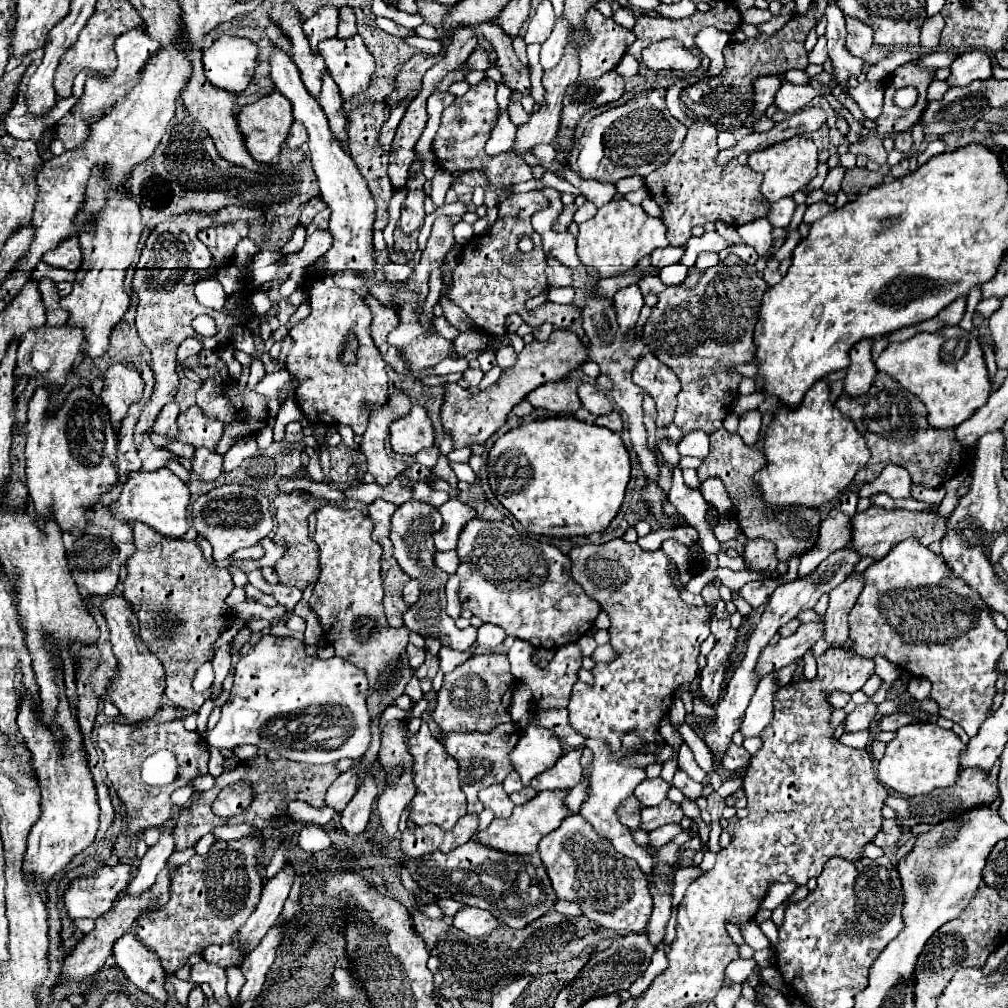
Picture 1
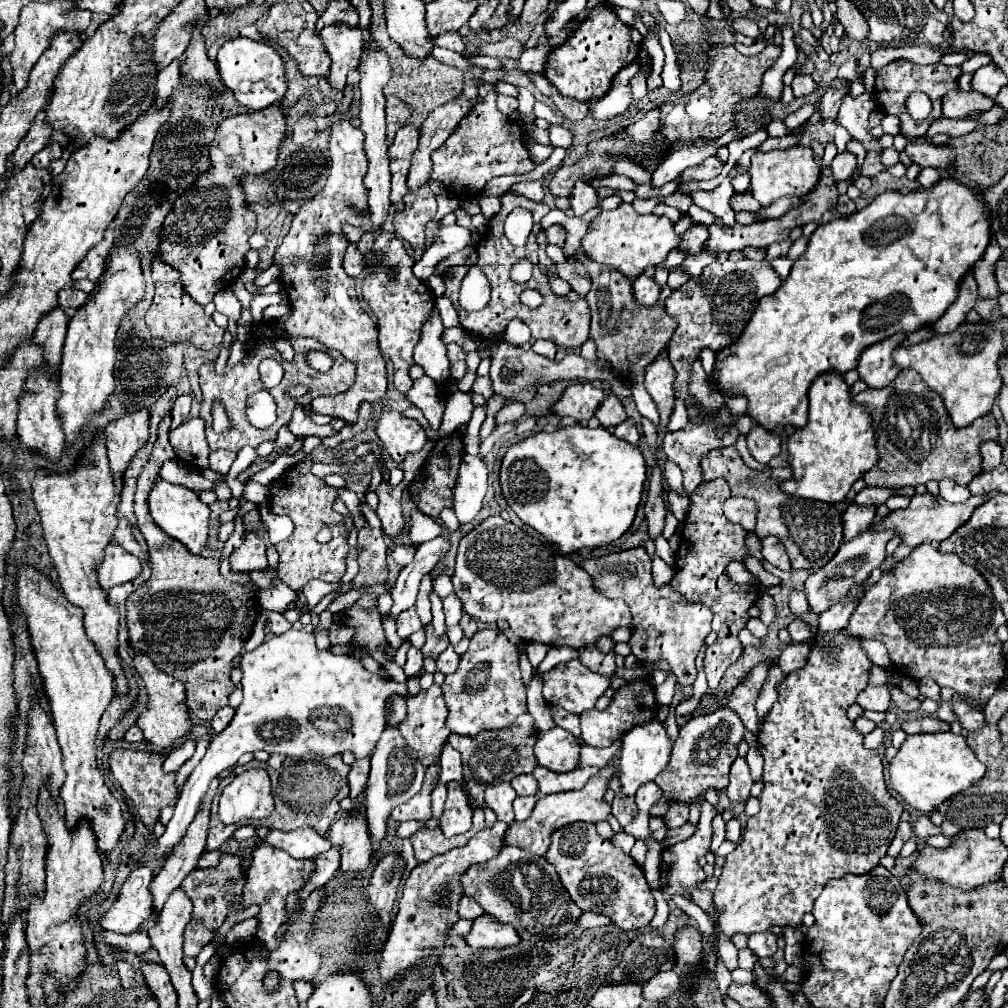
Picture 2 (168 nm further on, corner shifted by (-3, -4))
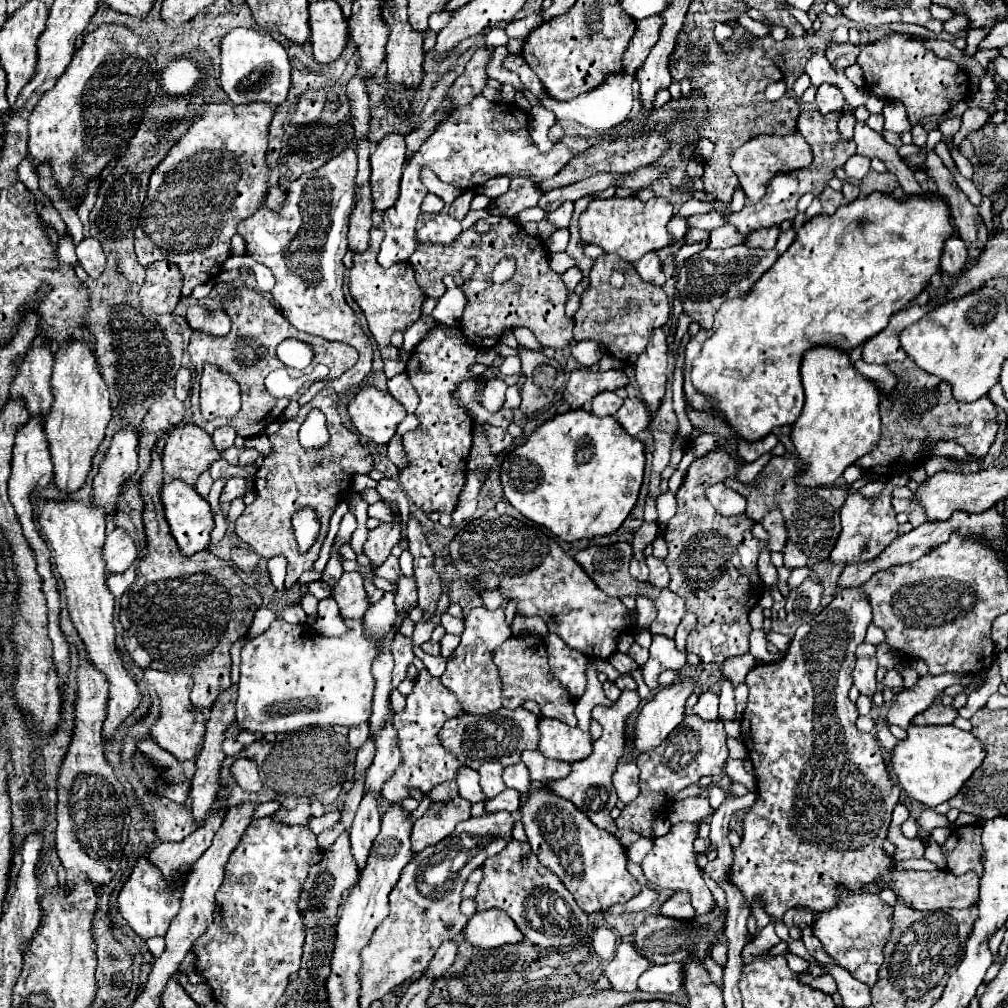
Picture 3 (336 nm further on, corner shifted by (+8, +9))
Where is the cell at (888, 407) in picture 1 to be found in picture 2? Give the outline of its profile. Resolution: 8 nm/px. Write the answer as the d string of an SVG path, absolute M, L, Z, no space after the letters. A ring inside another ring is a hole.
M902 370L886 388L856 394L854 402L870 408L876 434L878 464L874 470L864 474L868 486L904 488L926 484L928 480L940 482L944 478L952 478L956 484L968 486L968 482L982 472L980 444L998 438L992 414L978 418L966 428L954 428L942 398L932 392L914 370Z

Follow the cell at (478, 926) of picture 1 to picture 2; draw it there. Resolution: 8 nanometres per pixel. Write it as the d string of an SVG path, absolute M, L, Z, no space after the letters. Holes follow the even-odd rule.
M482 914L474 918L472 930L464 936L464 940L472 948L504 948L520 942L520 936L512 926L496 922L496 918Z

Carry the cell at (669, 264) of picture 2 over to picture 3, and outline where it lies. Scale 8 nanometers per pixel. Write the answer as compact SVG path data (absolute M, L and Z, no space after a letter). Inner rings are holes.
M690 227L685 234L685 244L691 244L695 242L707 241L710 232L707 230L701 230L696 227Z

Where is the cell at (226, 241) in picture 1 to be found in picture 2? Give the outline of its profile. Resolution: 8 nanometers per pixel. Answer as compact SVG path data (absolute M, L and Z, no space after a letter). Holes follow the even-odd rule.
M278 104L268 106L264 110L258 110L258 112L246 112L246 114L226 118L218 126L216 140L210 146L212 170L208 174L200 176L196 180L196 184L188 192L184 192L184 196L180 196L176 200L176 206L172 208L172 212L166 216L166 220L162 224L160 254L162 254L164 262L168 262L172 268L176 268L182 274L184 290L202 306L212 302L212 298L218 290L230 286L246 266L244 256L250 250L248 240L256 228L256 214L248 212L246 202L244 202L244 194L238 188L238 178L244 172L264 174L264 172L272 170L276 166L278 148L286 138L286 130L288 130L286 114Z

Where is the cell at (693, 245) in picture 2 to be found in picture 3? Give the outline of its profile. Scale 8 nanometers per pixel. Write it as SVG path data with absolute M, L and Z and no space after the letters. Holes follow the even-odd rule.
M711 211L711 213L705 213L705 215L693 215L687 219L687 223L691 227L699 227L699 229L717 229L721 225L725 225L725 213L721 211Z

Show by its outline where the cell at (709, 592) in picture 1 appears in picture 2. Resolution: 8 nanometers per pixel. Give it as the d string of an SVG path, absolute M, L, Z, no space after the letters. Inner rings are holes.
M716 478L710 482L702 482L698 490L690 496L692 504L688 510L688 516L684 520L684 530L680 536L680 548L676 552L676 574L672 578L672 586L690 602L702 602L710 606L714 614L720 614L722 628L718 632L718 640L706 648L704 656L704 672L708 676L708 686L716 688L726 672L726 668L738 660L742 654L742 644L738 640L738 630L746 626L748 620L748 608L756 604L760 592L756 586L740 586L730 582L726 576L726 564L730 560L742 560L746 556L744 550L744 528L728 522L728 518L722 514L724 502L730 498L730 488L724 478Z

